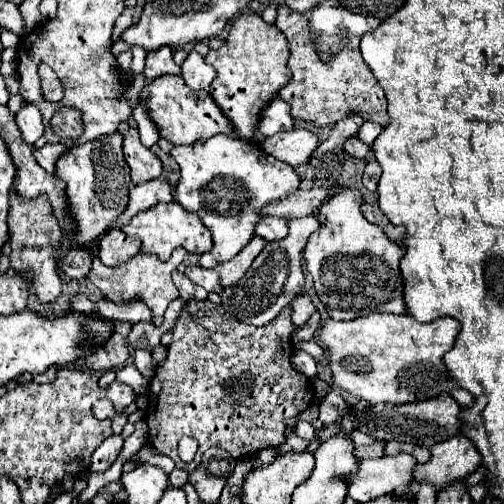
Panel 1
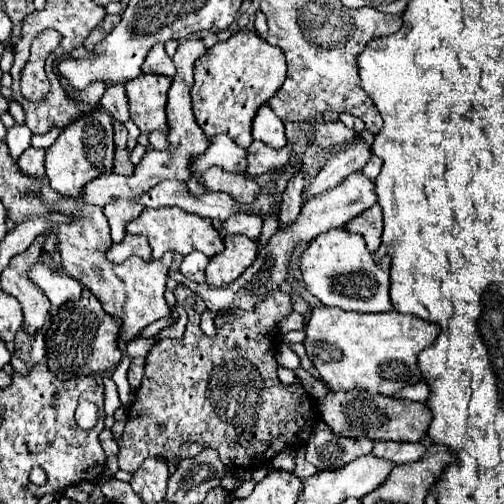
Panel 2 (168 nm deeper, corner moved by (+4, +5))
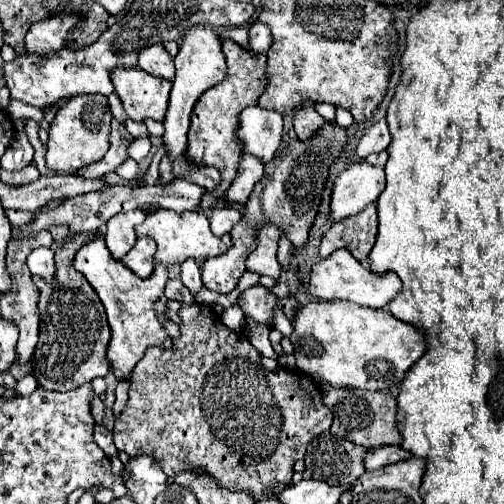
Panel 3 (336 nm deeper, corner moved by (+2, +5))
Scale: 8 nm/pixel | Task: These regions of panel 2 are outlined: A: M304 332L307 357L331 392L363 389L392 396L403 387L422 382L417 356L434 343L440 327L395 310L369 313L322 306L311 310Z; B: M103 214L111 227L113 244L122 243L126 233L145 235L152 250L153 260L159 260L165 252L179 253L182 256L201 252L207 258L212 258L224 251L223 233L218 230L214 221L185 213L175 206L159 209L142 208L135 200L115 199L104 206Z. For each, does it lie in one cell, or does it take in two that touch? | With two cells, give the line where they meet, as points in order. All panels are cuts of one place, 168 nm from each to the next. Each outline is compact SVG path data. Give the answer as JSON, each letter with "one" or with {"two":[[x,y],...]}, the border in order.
{"A":"one","B":{"two":[[143,208],[138,217],[126,225],[126,232]]}}

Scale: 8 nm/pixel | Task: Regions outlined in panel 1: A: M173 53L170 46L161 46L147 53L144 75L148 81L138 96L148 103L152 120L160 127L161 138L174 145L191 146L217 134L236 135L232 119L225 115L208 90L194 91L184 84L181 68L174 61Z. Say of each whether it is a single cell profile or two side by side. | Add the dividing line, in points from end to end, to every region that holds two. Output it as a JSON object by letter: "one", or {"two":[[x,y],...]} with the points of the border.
{"A":{"two":[[179,75],[164,73],[148,81]]}}

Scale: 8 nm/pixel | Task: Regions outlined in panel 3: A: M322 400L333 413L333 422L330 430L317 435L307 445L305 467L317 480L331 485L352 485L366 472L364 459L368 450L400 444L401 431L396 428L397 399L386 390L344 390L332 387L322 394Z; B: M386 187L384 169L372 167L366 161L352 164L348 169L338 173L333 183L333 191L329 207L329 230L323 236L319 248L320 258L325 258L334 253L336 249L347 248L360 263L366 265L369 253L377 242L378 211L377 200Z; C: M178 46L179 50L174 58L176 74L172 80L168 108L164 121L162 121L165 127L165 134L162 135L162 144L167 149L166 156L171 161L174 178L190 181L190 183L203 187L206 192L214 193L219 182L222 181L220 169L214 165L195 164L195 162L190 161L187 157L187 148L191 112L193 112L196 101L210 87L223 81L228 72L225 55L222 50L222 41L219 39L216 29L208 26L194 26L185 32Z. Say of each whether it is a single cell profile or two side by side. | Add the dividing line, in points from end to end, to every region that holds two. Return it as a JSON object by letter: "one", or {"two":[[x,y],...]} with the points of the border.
{"A":{"two":[[330,430],[335,437],[350,440],[368,449]]},"B":{"two":[[375,204],[370,203],[359,212],[331,224]]},"C":"one"}

